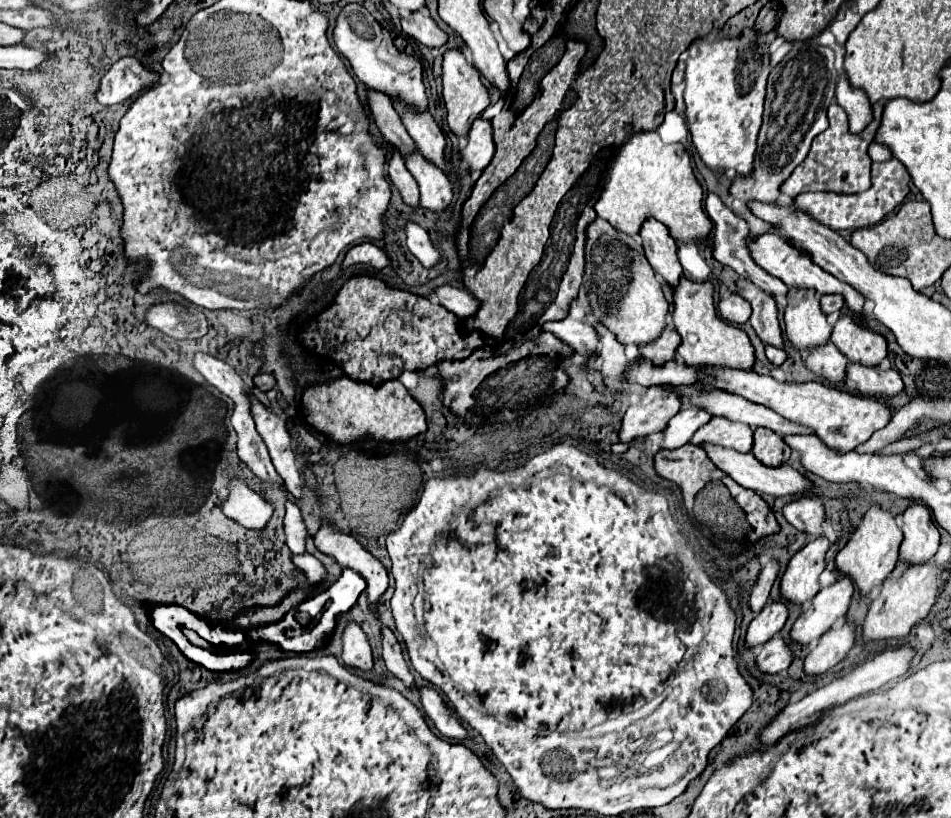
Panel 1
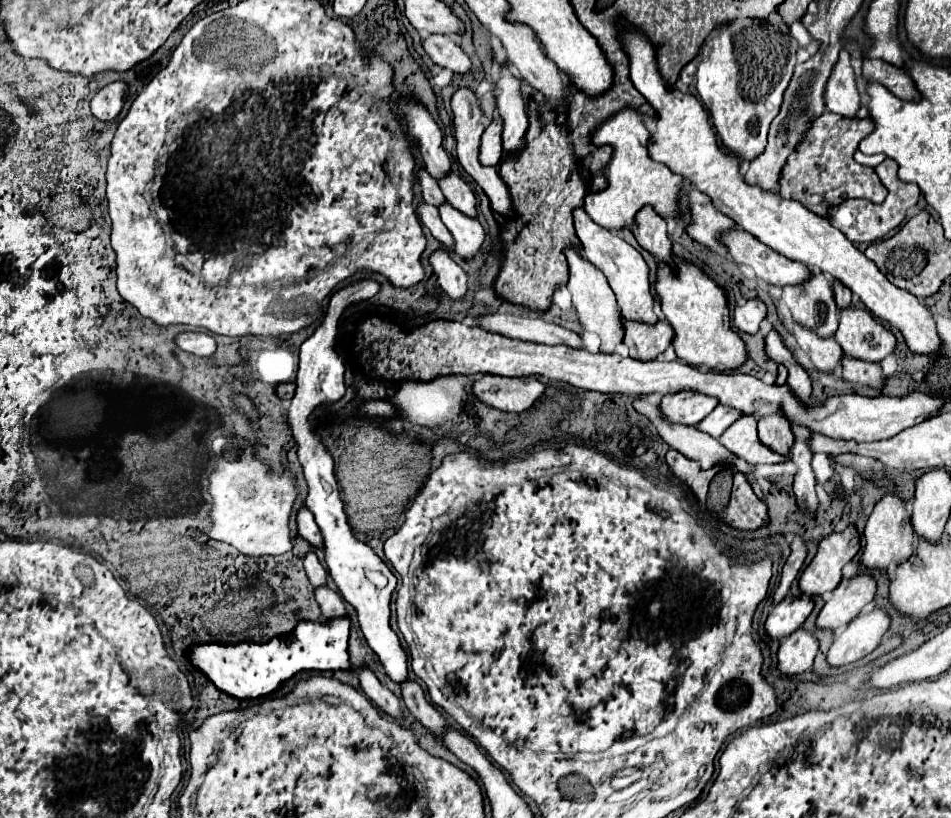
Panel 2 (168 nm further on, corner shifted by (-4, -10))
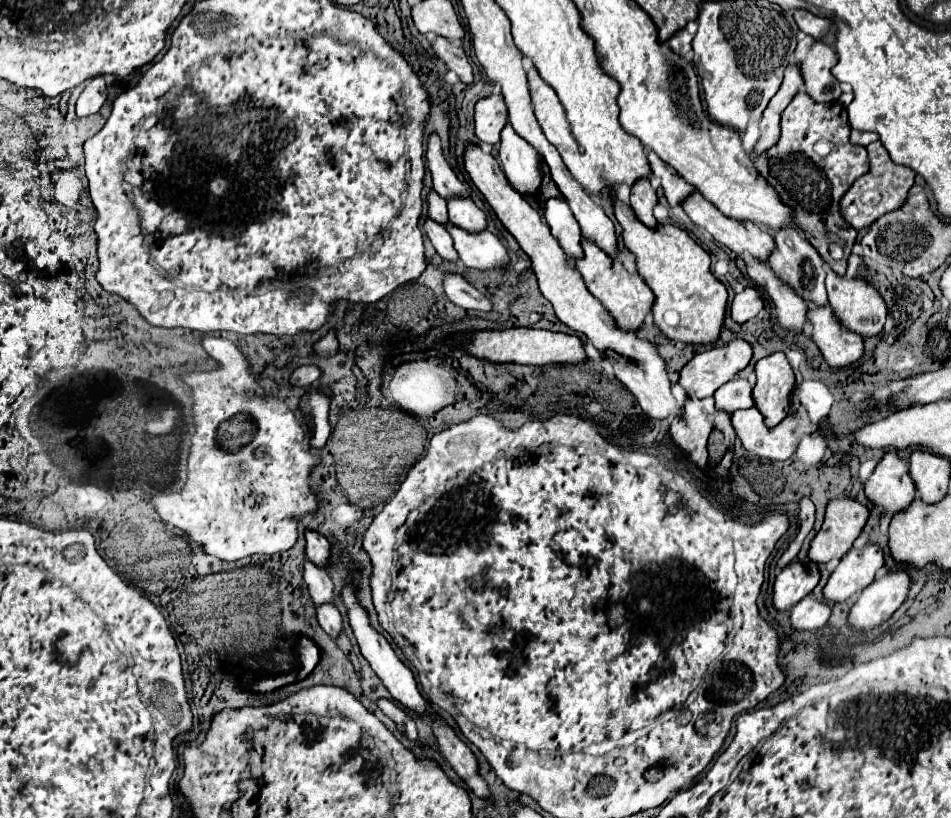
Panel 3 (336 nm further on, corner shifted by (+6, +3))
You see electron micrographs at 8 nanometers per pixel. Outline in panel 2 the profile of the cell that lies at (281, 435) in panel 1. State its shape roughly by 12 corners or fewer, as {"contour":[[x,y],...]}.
{"contour":[[299,509],[297,531],[315,549],[323,549],[323,537],[313,513]]}

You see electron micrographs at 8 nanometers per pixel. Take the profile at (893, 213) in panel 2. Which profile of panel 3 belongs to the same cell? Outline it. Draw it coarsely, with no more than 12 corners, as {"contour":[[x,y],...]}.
{"contour":[[881,142],[869,171],[841,198],[841,216],[861,230],[897,210],[915,172]]}

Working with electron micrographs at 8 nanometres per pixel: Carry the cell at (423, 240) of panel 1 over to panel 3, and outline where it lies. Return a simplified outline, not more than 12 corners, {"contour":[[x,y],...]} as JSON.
{"contour":[[445,272],[447,298],[461,308],[491,310],[465,276]]}

